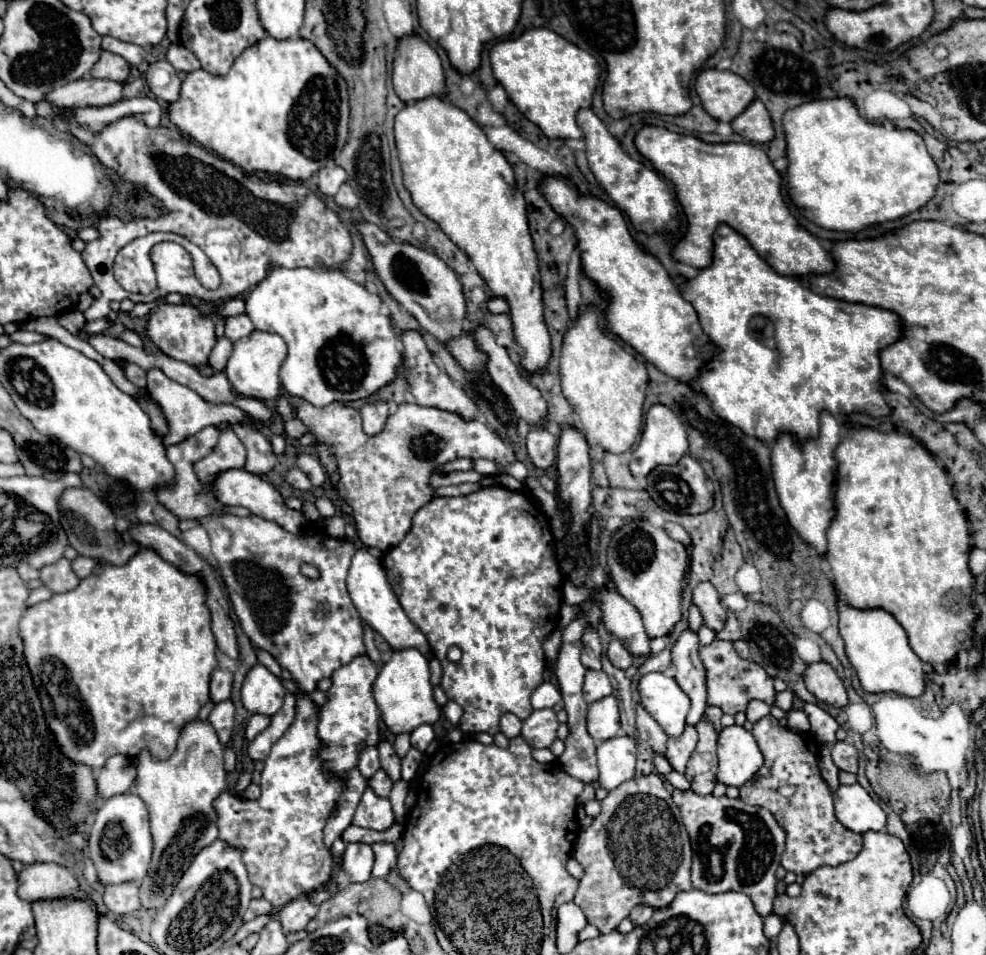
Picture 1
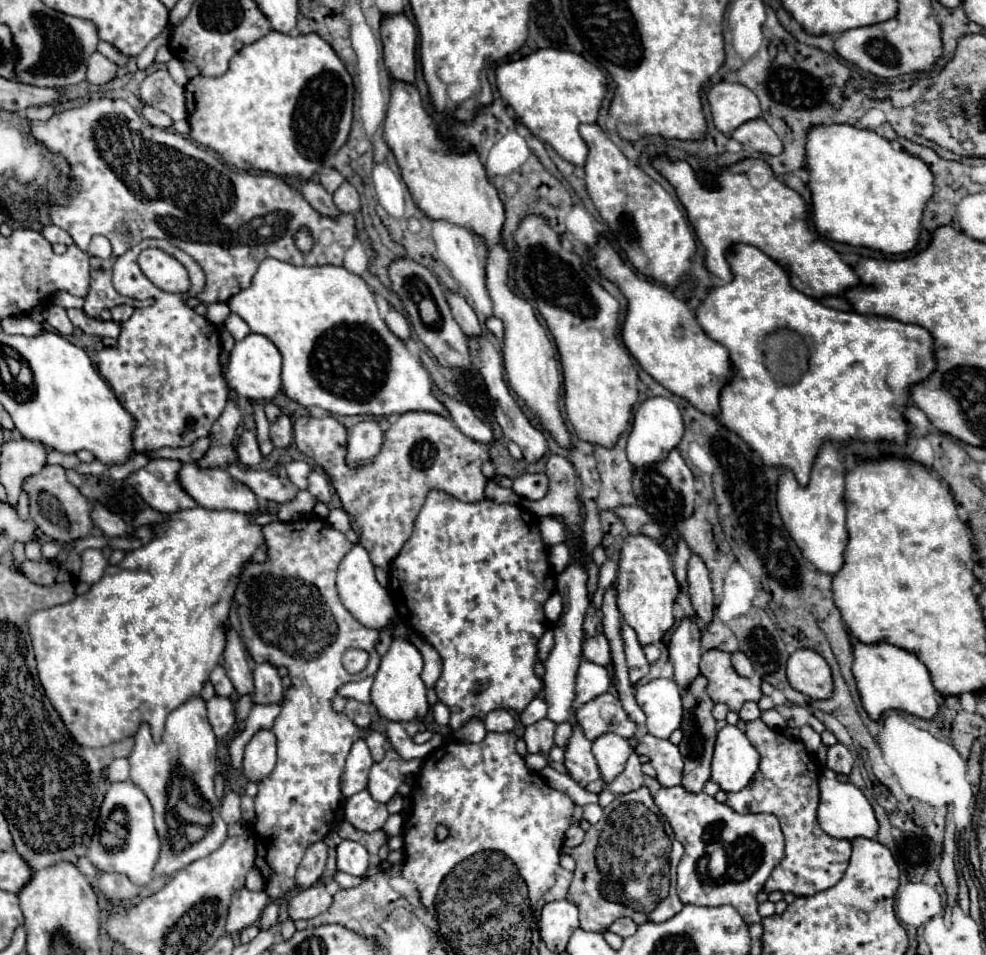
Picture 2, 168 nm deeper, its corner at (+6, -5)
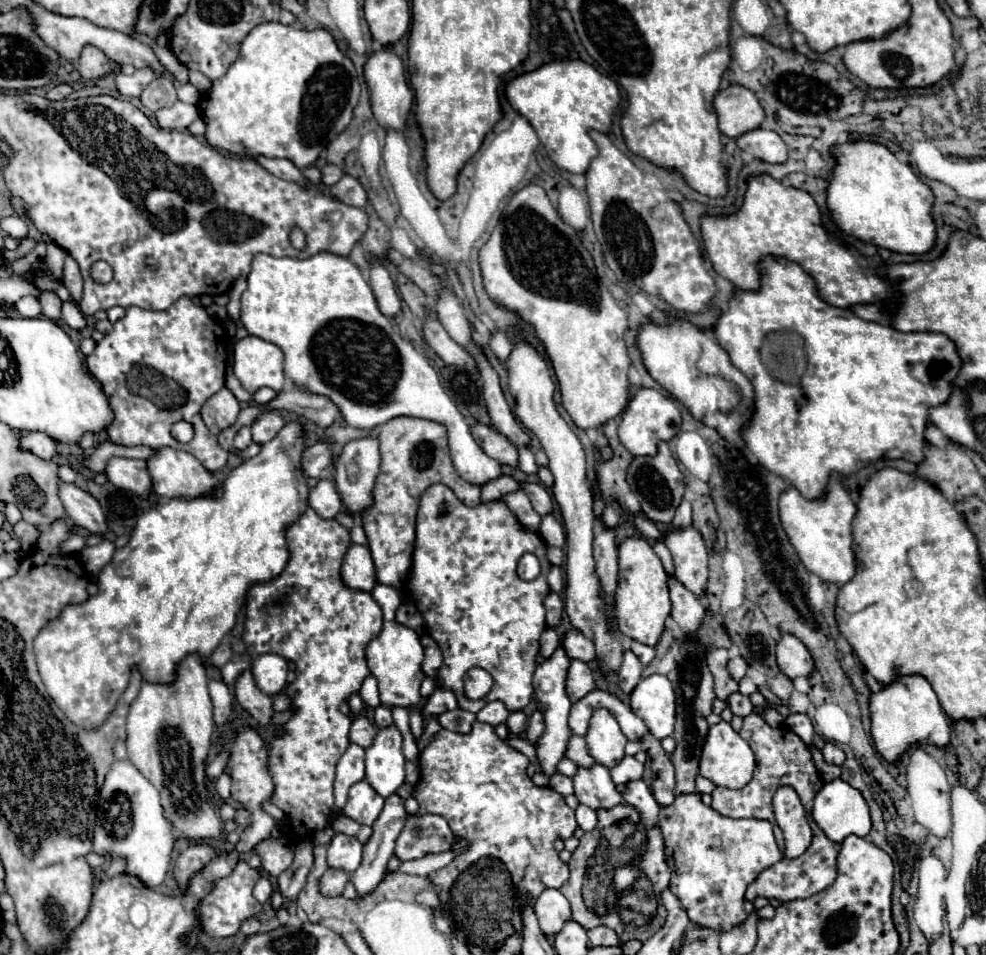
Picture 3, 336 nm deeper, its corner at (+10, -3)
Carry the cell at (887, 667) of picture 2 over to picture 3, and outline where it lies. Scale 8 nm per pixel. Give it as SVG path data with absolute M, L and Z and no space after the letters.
M901 675L889 685L883 685L879 691L869 697L871 711L871 735L877 751L885 761L897 761L899 755L913 743L923 741L931 745L949 743L949 723L951 719L939 705L935 691L923 675Z

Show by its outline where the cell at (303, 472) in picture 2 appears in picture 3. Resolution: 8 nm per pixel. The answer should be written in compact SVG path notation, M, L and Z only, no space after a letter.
M319 441L313 447L305 449L303 457L301 457L303 475L305 477L321 477L321 471L325 467L329 467L331 457L333 457L331 447L329 447L329 443L323 443L323 441Z

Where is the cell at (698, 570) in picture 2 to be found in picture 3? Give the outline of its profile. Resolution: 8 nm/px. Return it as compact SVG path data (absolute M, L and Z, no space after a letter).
M693 527L681 531L671 529L665 535L665 545L675 561L675 577L685 585L697 599L705 597L707 587L707 549L701 533Z

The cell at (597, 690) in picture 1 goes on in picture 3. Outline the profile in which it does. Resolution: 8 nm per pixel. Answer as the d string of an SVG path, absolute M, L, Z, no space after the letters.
M573 659L573 663L569 665L569 683L567 683L571 703L577 703L593 689L595 689L595 673L587 663Z

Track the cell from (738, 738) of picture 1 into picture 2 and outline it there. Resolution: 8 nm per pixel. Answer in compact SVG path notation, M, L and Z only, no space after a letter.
M725 725L717 733L711 781L715 781L723 791L735 793L749 785L759 769L759 753L749 743L743 731L735 725Z

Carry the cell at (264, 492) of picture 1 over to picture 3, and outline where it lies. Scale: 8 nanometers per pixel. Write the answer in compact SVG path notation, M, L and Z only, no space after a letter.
M161 447L157 453L147 461L149 473L153 479L153 491L159 497L177 497L177 499L197 499L197 497L221 497L223 485L217 475L207 471L193 455L185 451L175 451L171 447Z

